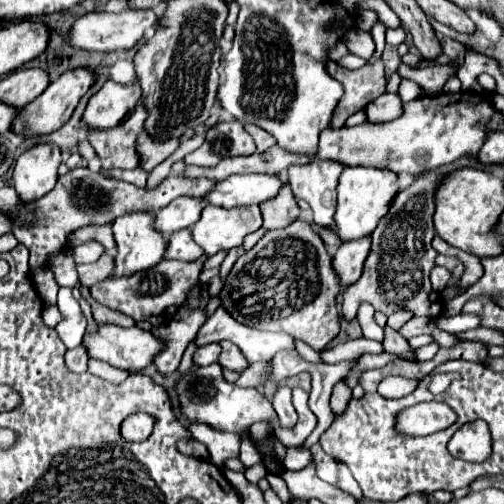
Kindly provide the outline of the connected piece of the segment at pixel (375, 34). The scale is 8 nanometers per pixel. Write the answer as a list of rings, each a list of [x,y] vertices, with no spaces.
[[[378,20],[374,27],[372,27],[371,34],[376,45],[376,53],[368,59],[368,63],[372,63],[372,61],[378,61],[378,59],[380,59],[380,55],[382,55],[386,45],[386,30],[385,25],[380,20]]]

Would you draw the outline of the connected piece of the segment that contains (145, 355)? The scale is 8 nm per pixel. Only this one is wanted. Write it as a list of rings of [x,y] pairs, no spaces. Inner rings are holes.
[[[98,323],[94,333],[84,335],[82,345],[88,351],[88,357],[106,361],[106,363],[110,363],[114,367],[120,367],[120,369],[126,369],[126,371],[140,371],[140,369],[144,369],[146,365],[152,363],[156,353],[162,349],[162,341],[156,339],[150,331],[142,331],[136,325],[126,329],[126,327],[112,325],[112,323]]]

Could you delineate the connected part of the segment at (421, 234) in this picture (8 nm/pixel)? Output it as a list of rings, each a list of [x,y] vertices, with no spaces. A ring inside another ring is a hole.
[[[462,157],[452,165],[444,165],[444,167],[438,167],[436,171],[430,171],[426,177],[420,177],[408,189],[400,191],[394,197],[388,213],[380,219],[378,227],[372,233],[372,249],[364,263],[362,277],[354,285],[350,285],[344,293],[342,313],[346,321],[356,319],[358,307],[362,303],[370,303],[376,311],[382,311],[384,315],[392,315],[396,311],[410,311],[416,317],[434,317],[432,285],[430,285],[430,271],[436,267],[436,257],[438,257],[438,253],[430,245],[432,237],[436,235],[432,225],[434,191],[438,187],[440,177],[458,167],[486,169],[476,159]]]

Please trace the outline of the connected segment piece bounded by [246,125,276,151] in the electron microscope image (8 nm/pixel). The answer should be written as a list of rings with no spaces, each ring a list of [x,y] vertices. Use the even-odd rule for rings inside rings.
[[[246,125],[246,131],[254,137],[258,151],[264,151],[264,149],[268,149],[268,147],[276,145],[276,139],[274,139],[272,135],[268,135],[264,129],[260,129],[258,125]]]

